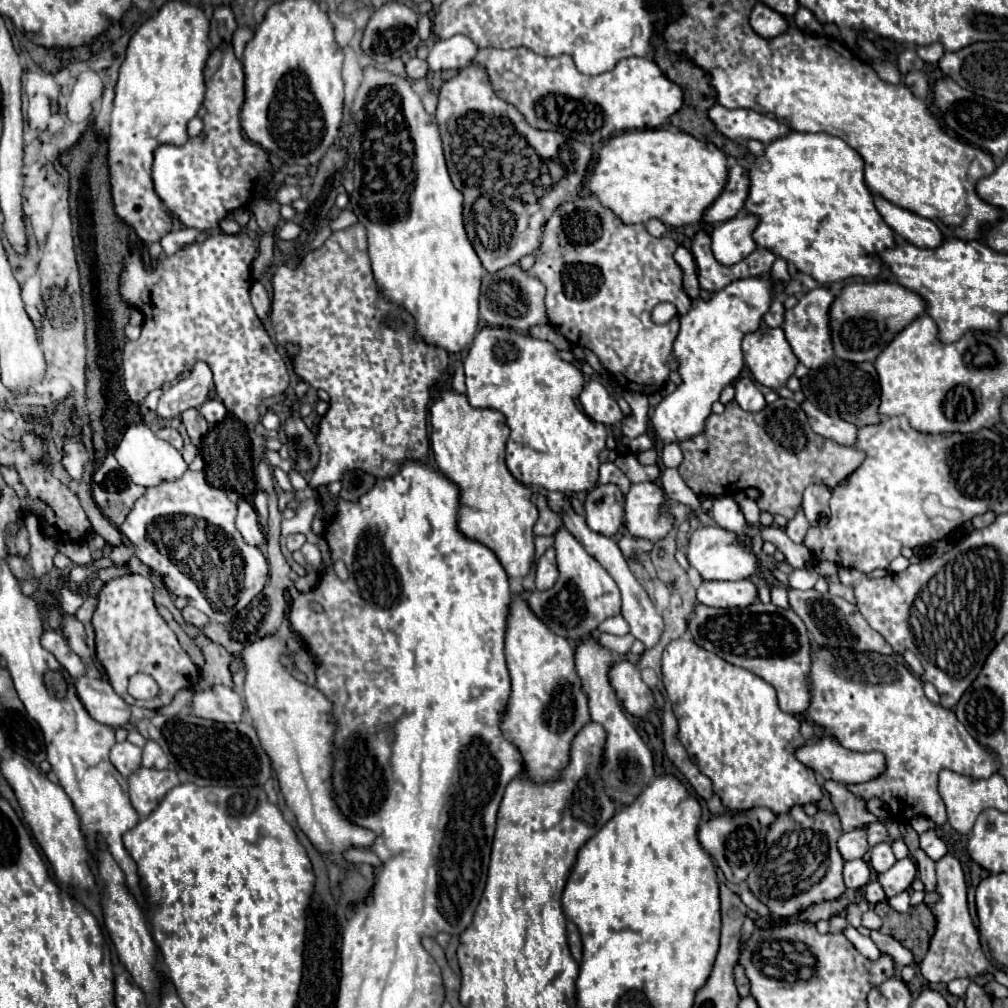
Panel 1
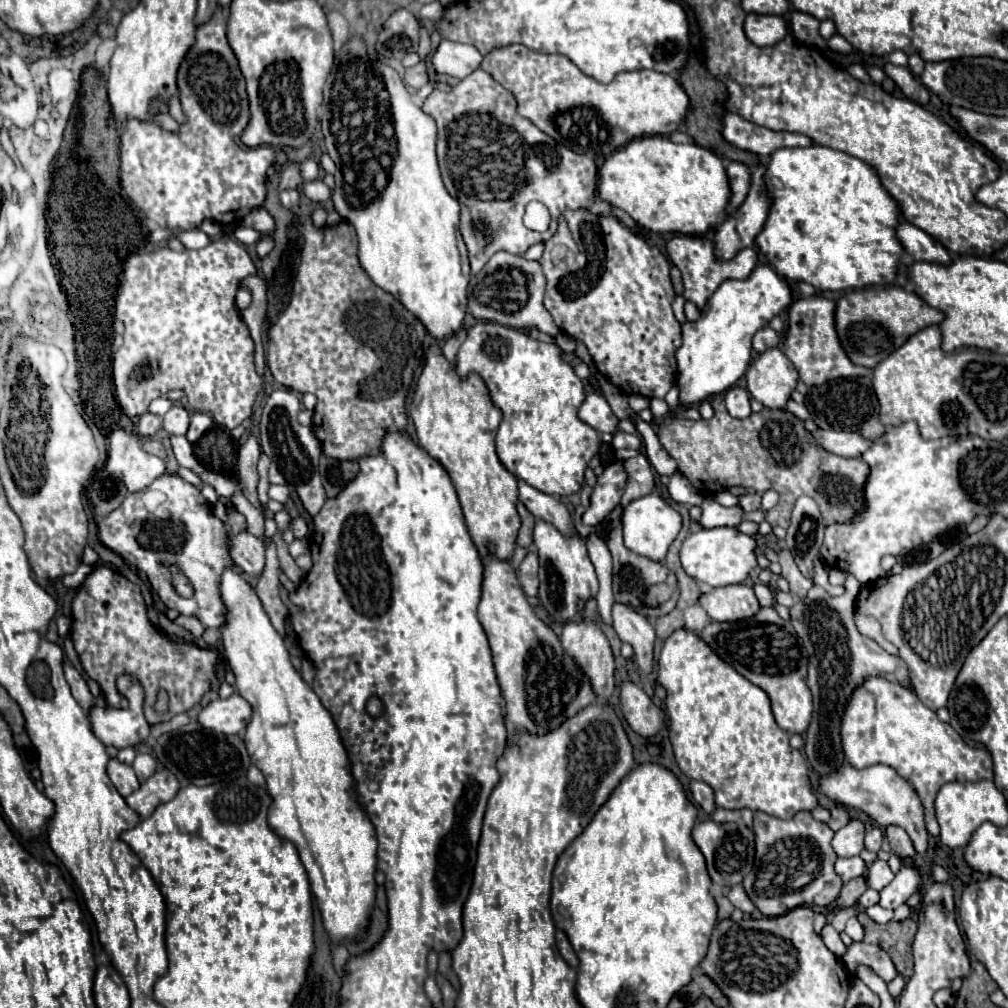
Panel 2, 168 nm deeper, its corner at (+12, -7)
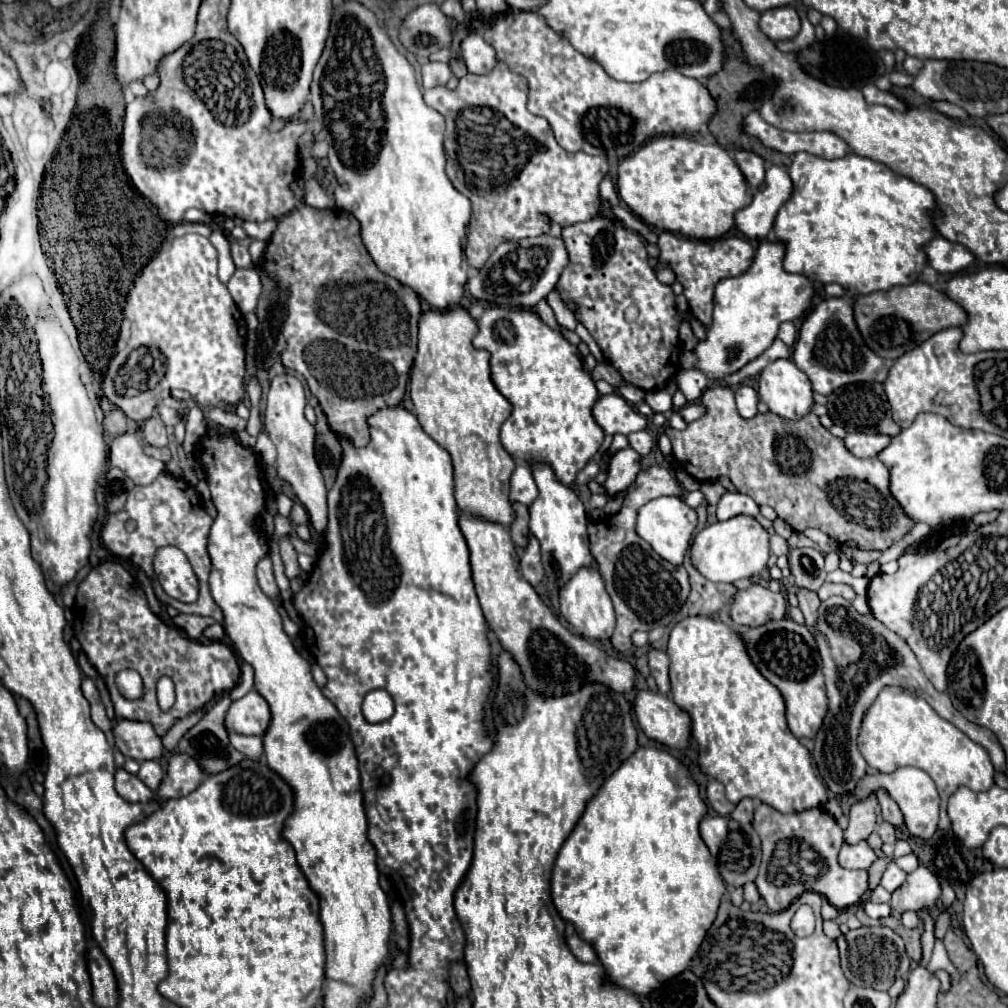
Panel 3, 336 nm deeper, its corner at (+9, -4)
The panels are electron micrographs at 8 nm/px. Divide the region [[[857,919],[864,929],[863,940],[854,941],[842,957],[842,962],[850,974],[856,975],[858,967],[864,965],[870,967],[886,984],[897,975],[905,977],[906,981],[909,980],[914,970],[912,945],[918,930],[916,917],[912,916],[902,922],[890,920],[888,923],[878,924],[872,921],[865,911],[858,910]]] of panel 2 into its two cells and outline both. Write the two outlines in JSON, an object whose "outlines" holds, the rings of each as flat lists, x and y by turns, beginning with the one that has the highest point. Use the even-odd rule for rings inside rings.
{"outlines":[[[858,910,857,919,864,929,863,941,880,945,892,958,899,975,909,980,914,970,912,945,918,930,916,917,912,916,902,922,890,920,878,924,865,911]],[[863,940,854,941,847,947,842,962,851,975,856,975,858,967,862,965,870,967,886,984,899,975,888,952,885,952,880,945,868,944]]]}

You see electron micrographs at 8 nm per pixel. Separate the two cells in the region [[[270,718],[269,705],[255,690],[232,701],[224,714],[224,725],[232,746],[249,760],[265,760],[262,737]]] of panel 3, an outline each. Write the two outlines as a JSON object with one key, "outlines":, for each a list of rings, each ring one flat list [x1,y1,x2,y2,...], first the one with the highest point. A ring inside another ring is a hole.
{"outlines":[[[251,690,228,706,224,725,231,733,263,737,270,718,266,700,257,691]],[[228,731,230,743,236,750,254,762,265,760,262,737,231,733]]]}

